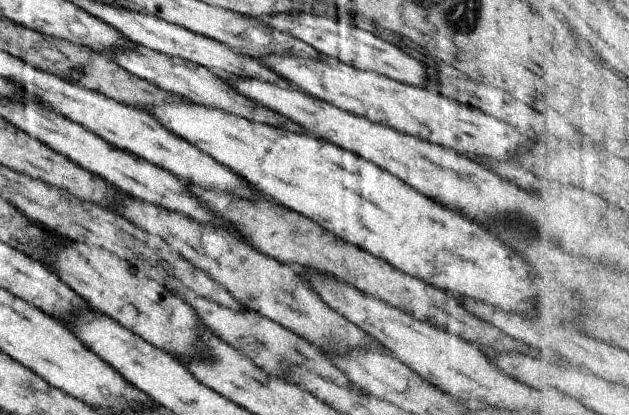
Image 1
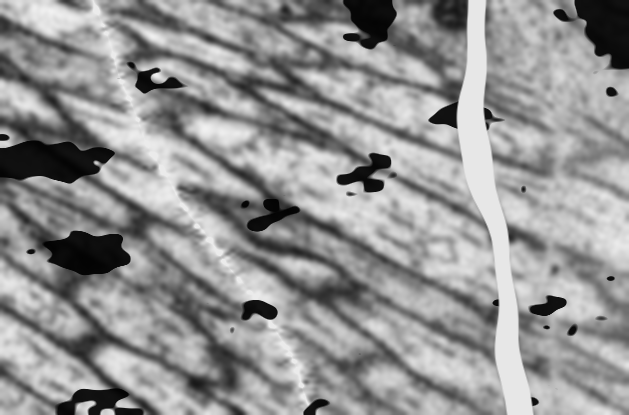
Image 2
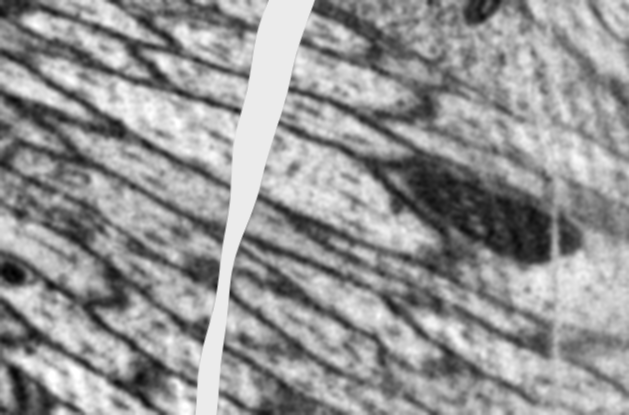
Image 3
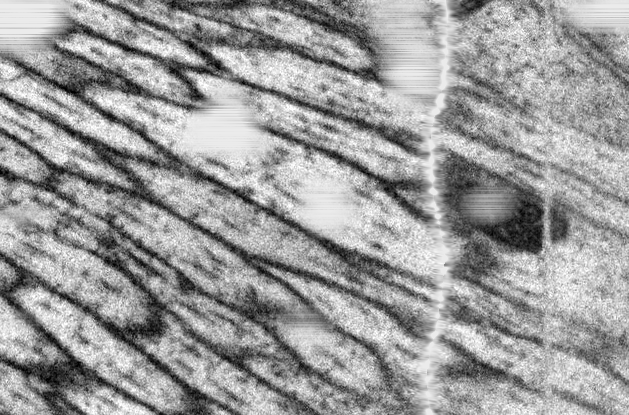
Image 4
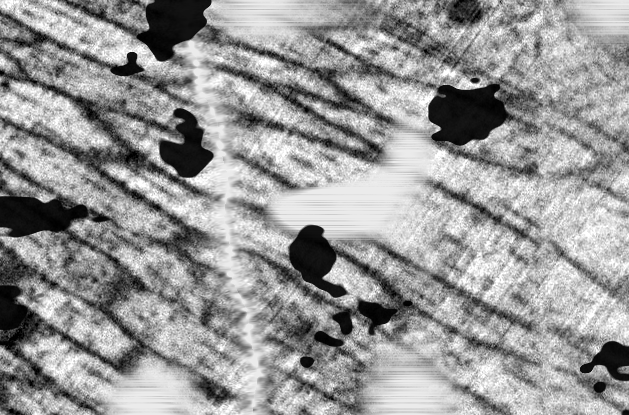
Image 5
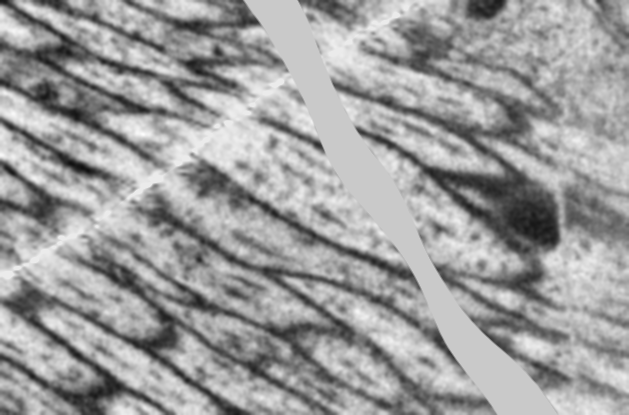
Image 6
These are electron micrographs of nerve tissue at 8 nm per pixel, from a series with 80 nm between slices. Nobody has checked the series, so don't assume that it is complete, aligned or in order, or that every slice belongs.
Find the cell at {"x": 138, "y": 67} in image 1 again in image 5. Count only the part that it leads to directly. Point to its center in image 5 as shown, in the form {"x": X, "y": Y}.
{"x": 264, "y": 104}

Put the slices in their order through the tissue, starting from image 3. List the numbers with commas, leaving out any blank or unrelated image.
3, 4, 6, 1, 2, 5

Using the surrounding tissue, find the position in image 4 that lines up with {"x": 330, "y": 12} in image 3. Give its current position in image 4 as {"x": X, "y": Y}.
{"x": 310, "y": 15}

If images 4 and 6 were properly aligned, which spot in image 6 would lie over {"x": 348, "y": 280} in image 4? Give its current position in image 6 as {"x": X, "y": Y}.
{"x": 342, "y": 275}

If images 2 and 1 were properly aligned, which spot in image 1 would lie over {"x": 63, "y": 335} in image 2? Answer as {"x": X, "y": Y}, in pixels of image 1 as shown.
{"x": 82, "y": 328}

